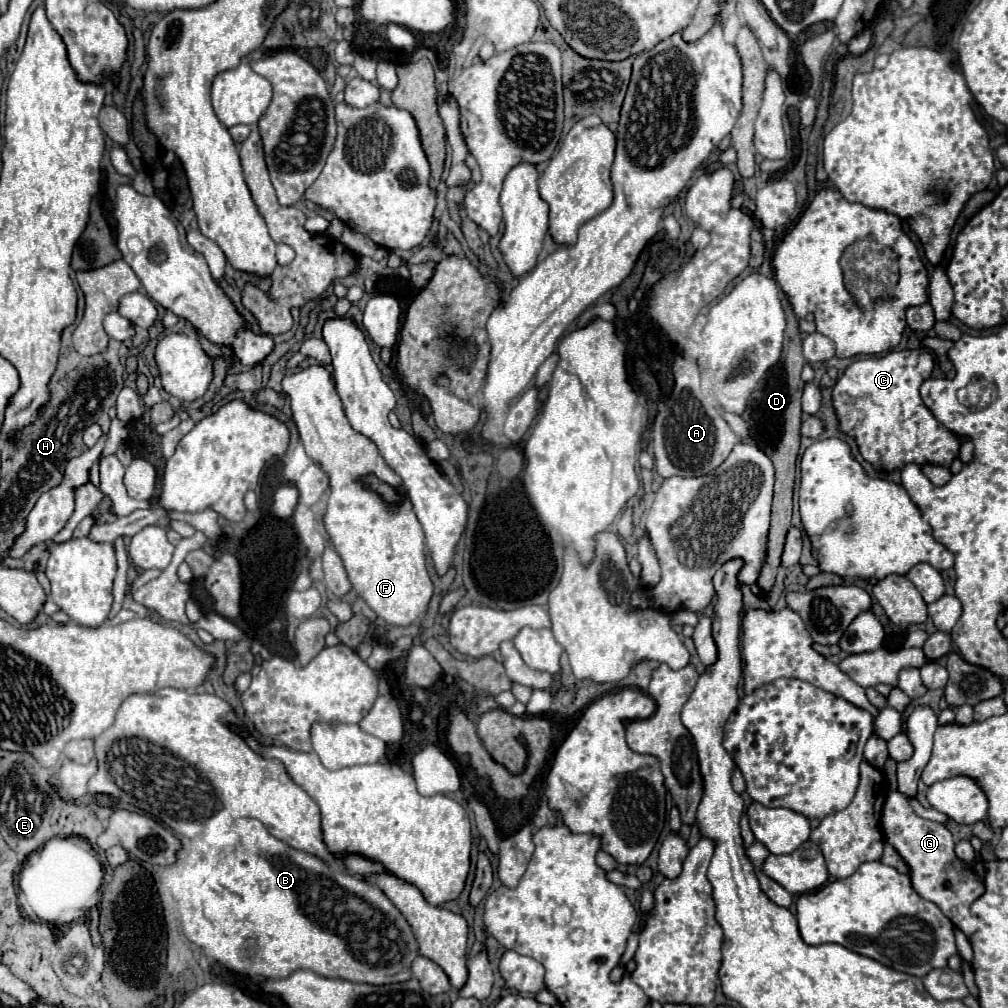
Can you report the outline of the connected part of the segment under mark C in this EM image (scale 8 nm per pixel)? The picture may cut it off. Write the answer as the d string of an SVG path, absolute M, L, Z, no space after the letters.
M928 349L890 351L850 363L832 389L840 429L846 435L854 435L862 457L876 469L892 471L910 461L950 467L952 459L958 457L960 443L966 437L956 437L936 421L918 393L934 366L934 356Z

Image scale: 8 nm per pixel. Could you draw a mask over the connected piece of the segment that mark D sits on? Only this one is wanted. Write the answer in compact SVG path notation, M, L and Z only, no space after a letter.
M788 297L782 299L782 307L788 319L788 329L784 337L784 351L780 363L768 371L768 375L758 383L756 391L750 397L750 403L746 407L746 413L742 415L746 423L750 423L750 437L754 443L772 459L776 469L776 487L774 487L774 503L772 503L772 525L770 525L770 537L768 537L768 559L762 567L762 573L758 577L758 585L762 589L770 589L776 571L780 567L780 555L784 549L784 539L790 529L792 519L792 489L794 489L794 469L796 469L796 457L800 449L800 423L802 423L802 409L800 409L800 397L804 389L804 381L800 379L802 367L806 365L806 359L802 355L802 335L798 329L798 317L792 311L792 305Z

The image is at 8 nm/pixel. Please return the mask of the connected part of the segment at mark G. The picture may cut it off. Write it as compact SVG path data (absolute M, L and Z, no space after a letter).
M900 791L888 795L882 811L882 827L886 843L890 843L910 867L910 881L916 893L936 903L942 913L954 923L954 927L958 927L970 939L970 935L974 935L980 925L978 917L970 913L970 905L984 893L984 881L970 871L968 863L956 857L952 833L942 823L918 817L912 811L906 795Z

